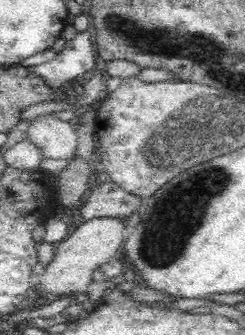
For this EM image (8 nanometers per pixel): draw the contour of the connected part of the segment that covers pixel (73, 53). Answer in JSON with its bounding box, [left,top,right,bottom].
[26,31,97,94]

